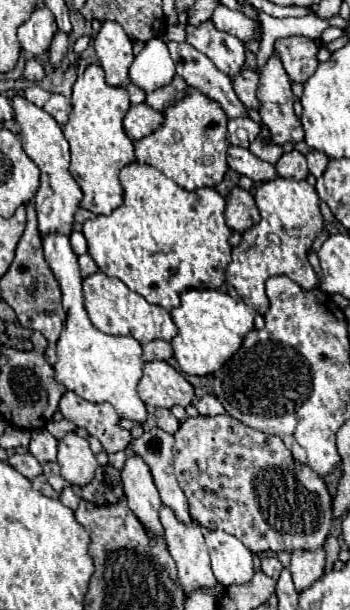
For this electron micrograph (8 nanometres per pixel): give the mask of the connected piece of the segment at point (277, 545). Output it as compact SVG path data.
M222 414L222 416L196 416L196 418L186 418L182 424L180 424L180 430L174 434L176 442L174 442L174 474L180 482L180 488L184 490L188 502L190 502L190 514L192 518L204 526L204 528L210 528L210 530L224 530L232 536L236 536L248 550L252 550L254 554L258 552L266 552L266 550L272 550L272 552L282 552L282 550L316 550L324 544L328 532L330 532L330 520L332 520L332 498L326 490L326 484L324 480L310 468L306 468L304 464L298 464L292 456L290 456L290 450L282 444L282 440L278 436L272 436L272 434L264 434L260 430L254 430L238 420L234 420L232 416L228 414Z

